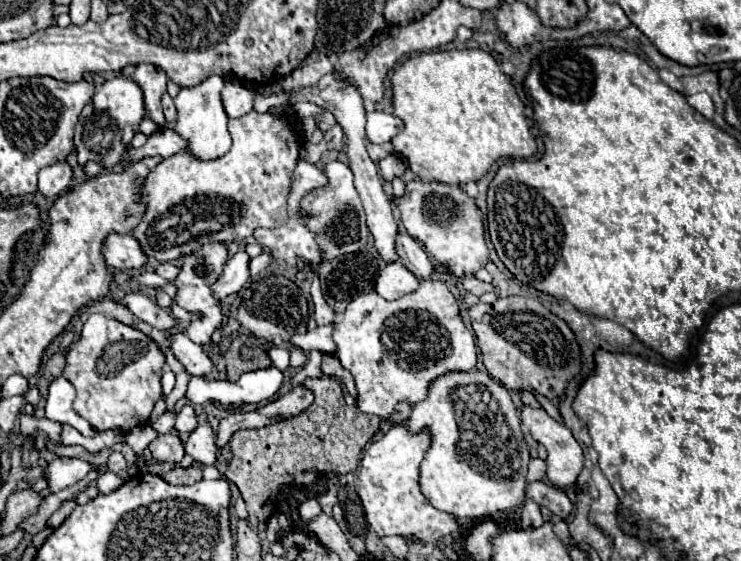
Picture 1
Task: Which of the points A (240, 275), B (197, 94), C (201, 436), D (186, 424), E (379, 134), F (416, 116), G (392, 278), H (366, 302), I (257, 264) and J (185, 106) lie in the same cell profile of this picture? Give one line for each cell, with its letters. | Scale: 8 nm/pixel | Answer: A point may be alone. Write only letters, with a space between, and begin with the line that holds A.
A
B J
C
D
E
F
G
H
I

